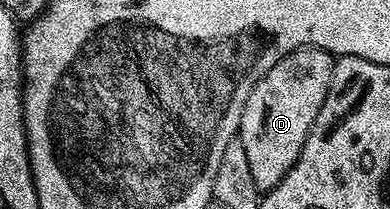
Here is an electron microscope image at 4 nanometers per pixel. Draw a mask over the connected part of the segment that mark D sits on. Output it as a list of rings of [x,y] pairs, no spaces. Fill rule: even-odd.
[[[299,48],[290,52],[273,70],[269,70],[253,86],[249,98],[245,102],[245,110],[241,114],[237,138],[241,146],[245,146],[245,154],[253,174],[253,182],[257,182],[260,193],[270,192],[289,174],[291,167],[301,154],[301,146],[305,146],[305,138],[309,138],[309,130],[313,130],[313,122],[317,122],[317,114],[325,102],[325,94],[331,85],[336,57],[320,48]]]

